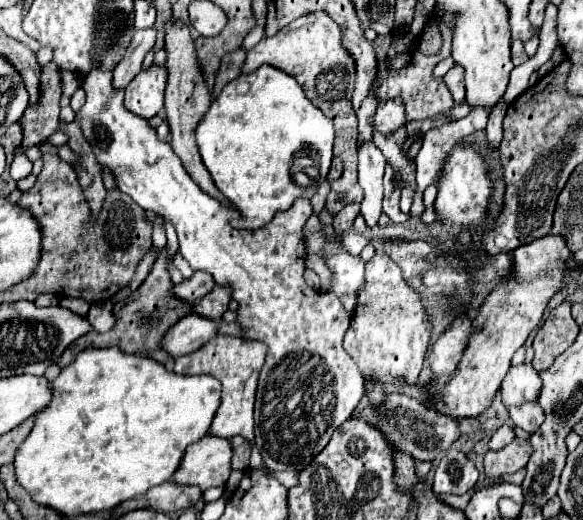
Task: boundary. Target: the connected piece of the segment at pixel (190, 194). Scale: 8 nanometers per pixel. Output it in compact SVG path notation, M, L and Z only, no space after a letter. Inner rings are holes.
M93 69L85 77L83 89L87 93L87 101L75 115L75 121L81 125L83 135L93 147L97 161L113 171L119 189L127 193L145 211L153 211L161 215L165 221L173 223L179 237L179 251L187 259L187 263L195 271L209 273L217 285L231 287L231 297L239 303L237 325L243 327L241 337L257 339L265 343L269 349L265 365L259 375L255 397L255 431L263 463L271 471L303 471L315 459L315 455L319 455L325 449L333 431L351 417L353 409L363 397L361 387L365 385L359 367L343 349L343 335L349 327L351 317L343 309L339 297L335 297L329 291L315 291L303 279L307 253L305 239L301 249L301 229L305 221L311 217L311 203L305 199L297 201L293 209L277 213L271 223L257 231L231 227L229 219L235 219L237 211L221 205L217 199L201 191L201 187L185 171L181 159L173 153L171 145L159 141L155 129L151 129L145 119L125 111L123 91L111 87L111 79L113 75L101 69ZM295 395L301 397L299 405L289 403L289 399Z

